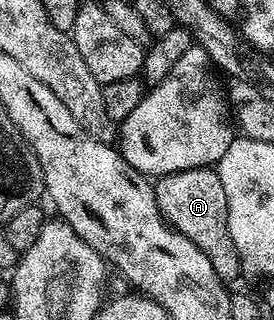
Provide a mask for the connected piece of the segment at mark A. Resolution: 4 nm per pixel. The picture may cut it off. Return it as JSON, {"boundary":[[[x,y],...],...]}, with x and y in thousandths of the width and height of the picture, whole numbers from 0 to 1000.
{"boundary":[[[712,522],[690,534],[639,534],[580,550],[566,563],[562,594],[569,638],[599,694],[628,719],[664,728],[708,766],[723,766],[723,778],[737,778],[752,803],[766,803],[766,828],[781,828],[796,866],[821,878],[869,869],[876,847],[883,850],[883,825],[854,766],[854,741],[839,741],[825,591],[810,591],[799,531]]]}

